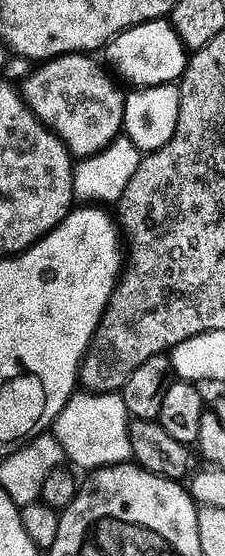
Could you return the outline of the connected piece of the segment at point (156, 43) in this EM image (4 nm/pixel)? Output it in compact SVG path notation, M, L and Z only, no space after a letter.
M169 19L137 24L135 28L122 32L108 45L109 52L109 67L123 81L126 79L128 83L134 84L130 86L135 89L155 88L161 84L177 85L186 73L188 49Z

